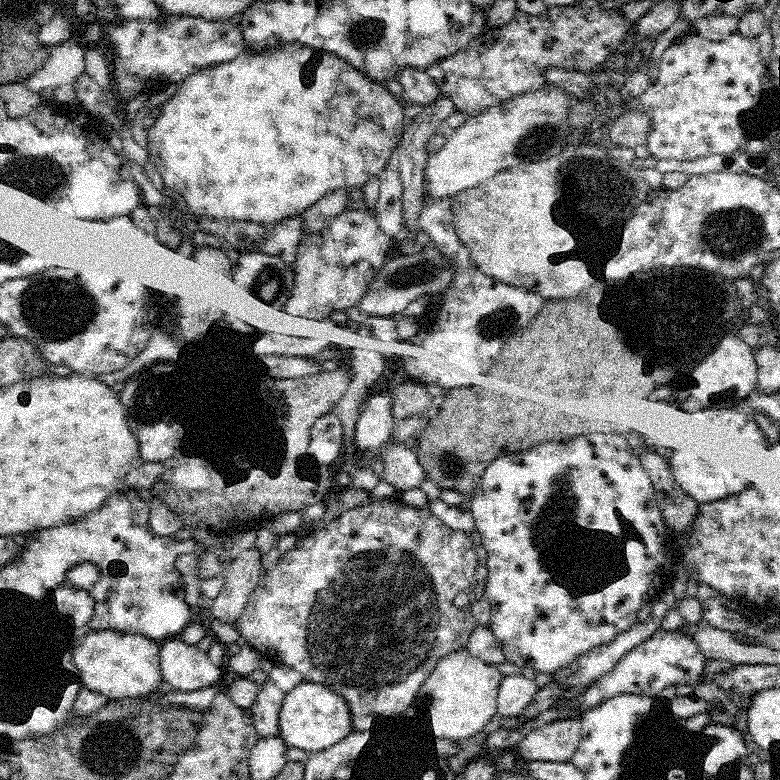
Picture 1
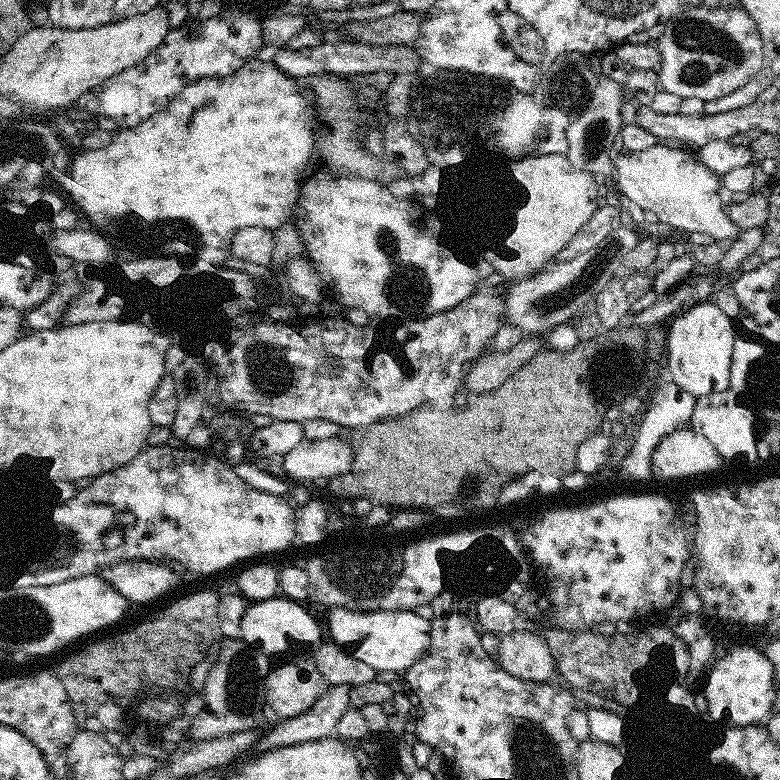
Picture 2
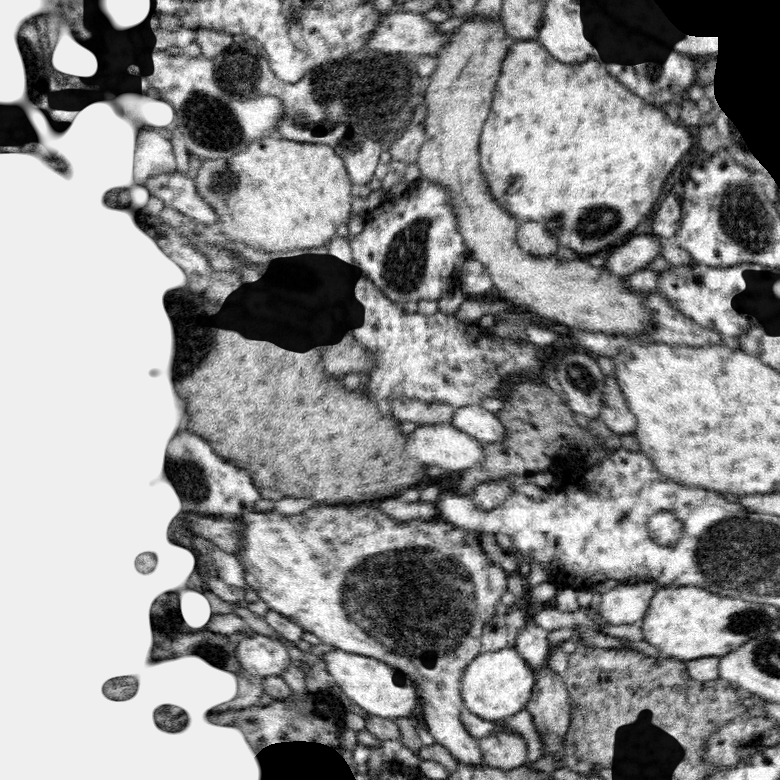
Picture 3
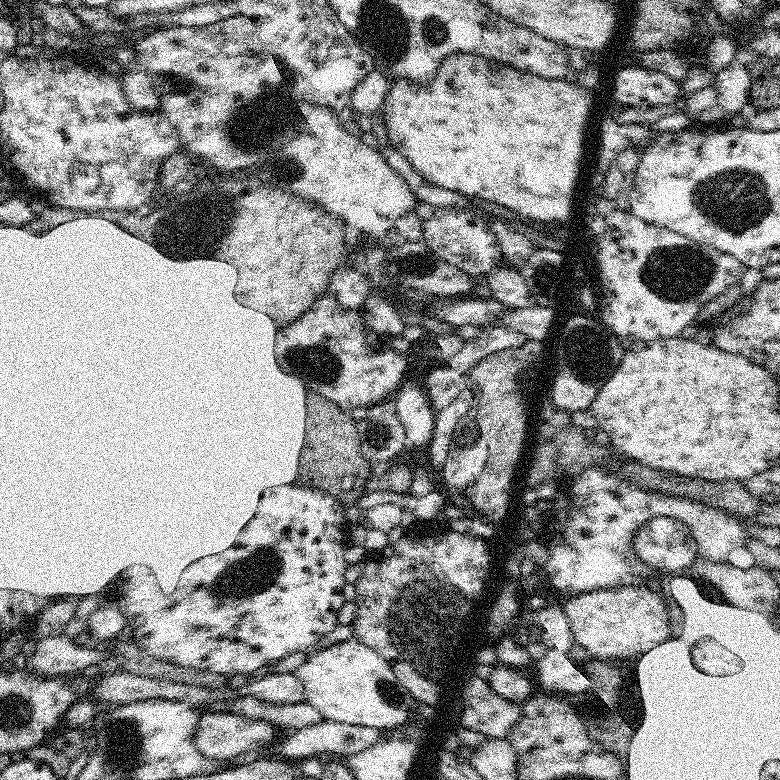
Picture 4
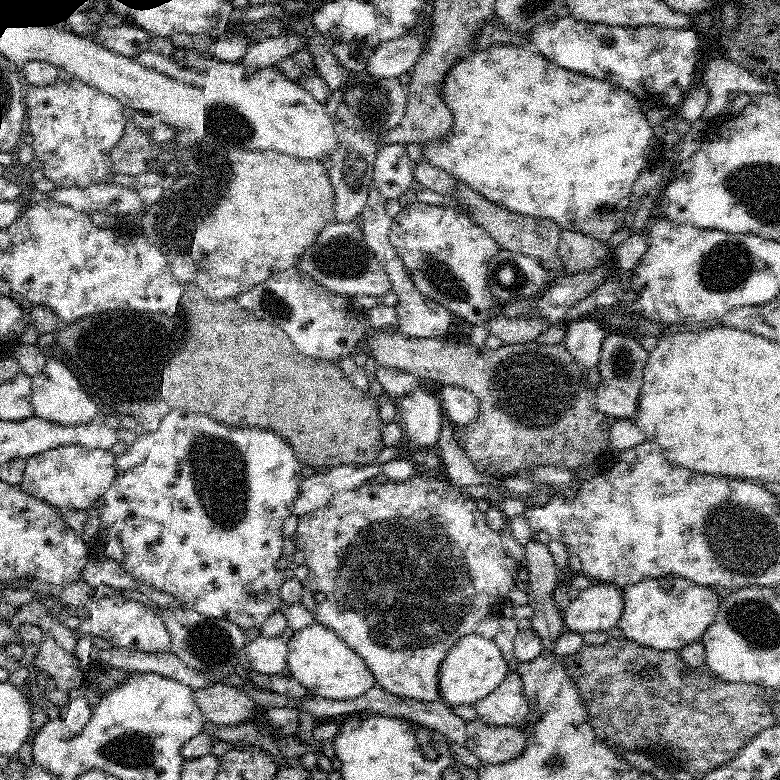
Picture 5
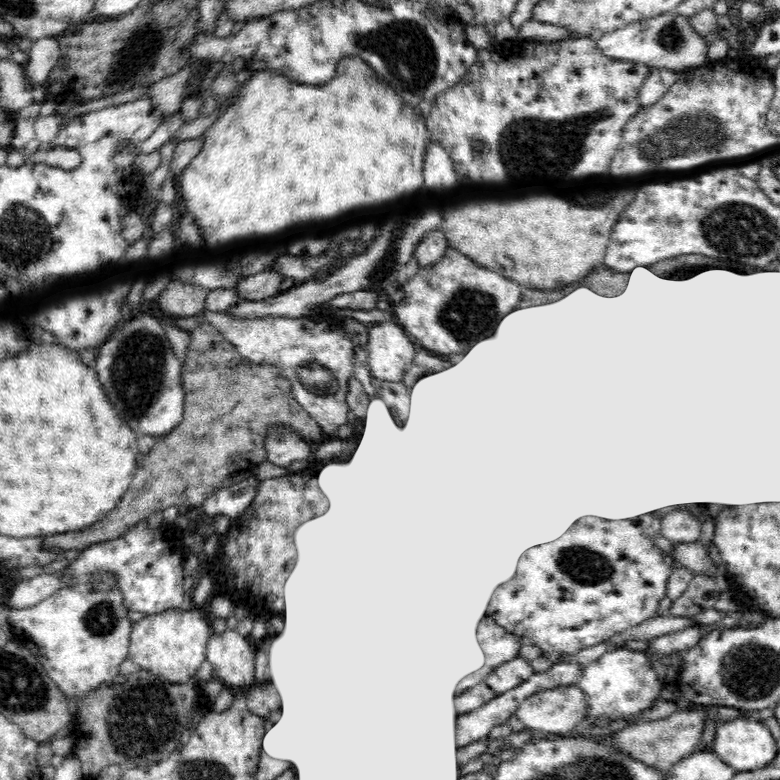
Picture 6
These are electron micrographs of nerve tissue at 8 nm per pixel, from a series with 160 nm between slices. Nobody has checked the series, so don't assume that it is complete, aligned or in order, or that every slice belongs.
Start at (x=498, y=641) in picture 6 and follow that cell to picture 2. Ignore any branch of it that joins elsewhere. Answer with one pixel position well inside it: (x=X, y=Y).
(x=395, y=642)

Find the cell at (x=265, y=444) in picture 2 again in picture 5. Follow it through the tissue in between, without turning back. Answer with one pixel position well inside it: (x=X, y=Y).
(x=460, y=407)

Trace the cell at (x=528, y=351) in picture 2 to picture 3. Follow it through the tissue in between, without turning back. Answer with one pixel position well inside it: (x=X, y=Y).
(x=342, y=355)

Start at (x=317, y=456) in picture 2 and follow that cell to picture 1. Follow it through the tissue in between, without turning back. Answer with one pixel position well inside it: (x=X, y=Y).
(x=373, y=428)

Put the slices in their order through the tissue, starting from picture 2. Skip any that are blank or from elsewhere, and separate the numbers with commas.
2, 3, 5, 1, 4, 6

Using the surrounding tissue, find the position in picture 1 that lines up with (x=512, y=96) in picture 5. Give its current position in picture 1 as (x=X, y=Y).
(x=279, y=88)

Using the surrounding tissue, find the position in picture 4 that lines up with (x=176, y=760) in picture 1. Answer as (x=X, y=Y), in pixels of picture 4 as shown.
(x=605, y=747)

